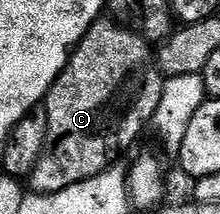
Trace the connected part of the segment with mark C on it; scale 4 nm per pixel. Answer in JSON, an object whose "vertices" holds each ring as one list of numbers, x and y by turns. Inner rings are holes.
{"vertices":[[99,17,84,33,84,37,73,48,66,68,56,77,56,81,46,94,44,106,48,117,46,151,28,177,31,192,39,195,60,193,68,185,88,181,115,162,121,151,126,151,142,135,142,130,151,126,156,105,160,105,160,93,164,76,158,70,155,52,151,44,141,34,123,27,110,17]]}

